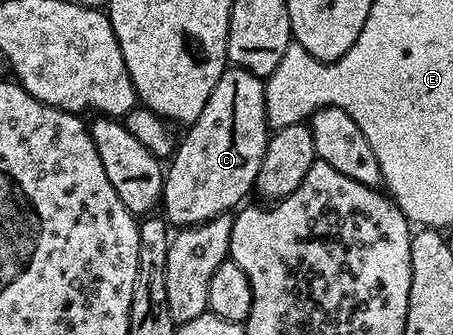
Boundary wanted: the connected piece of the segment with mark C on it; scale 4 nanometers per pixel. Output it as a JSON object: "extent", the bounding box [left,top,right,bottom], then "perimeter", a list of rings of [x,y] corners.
{"extent":[162,68,270,226],"perimeter":[[[225,68],[214,91],[210,91],[210,99],[206,99],[206,107],[202,107],[202,115],[198,115],[193,125],[187,126],[185,133],[188,134],[179,138],[176,151],[166,165],[162,198],[163,216],[173,226],[202,225],[218,215],[235,210],[245,200],[243,197],[253,192],[258,167],[262,167],[262,155],[270,136],[264,87],[265,82],[250,71]]]}

